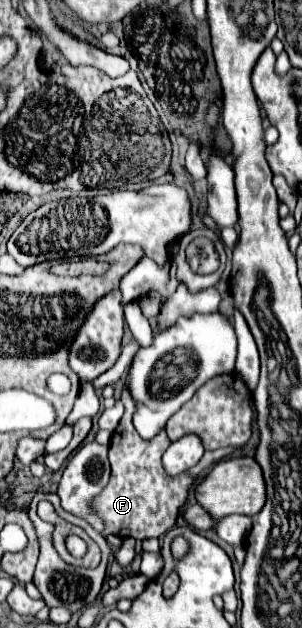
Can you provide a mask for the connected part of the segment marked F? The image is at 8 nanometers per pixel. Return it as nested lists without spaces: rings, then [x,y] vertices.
[[[124,389],[122,401],[126,407],[126,413],[116,427],[112,441],[110,441],[110,465],[112,465],[112,477],[108,487],[102,491],[102,495],[94,501],[98,513],[106,521],[106,533],[108,535],[118,535],[118,537],[134,537],[138,541],[144,541],[148,537],[160,537],[166,531],[170,531],[176,525],[178,513],[188,501],[188,493],[192,483],[198,479],[200,471],[204,471],[208,465],[224,459],[226,455],[234,453],[236,447],[228,449],[218,449],[218,451],[208,451],[202,461],[186,471],[186,475],[180,475],[178,479],[170,479],[164,469],[162,469],[162,454],[171,444],[166,439],[166,433],[156,435],[152,441],[144,441],[136,435],[134,425],[132,425],[132,411],[134,403],[130,399],[130,393]]]

